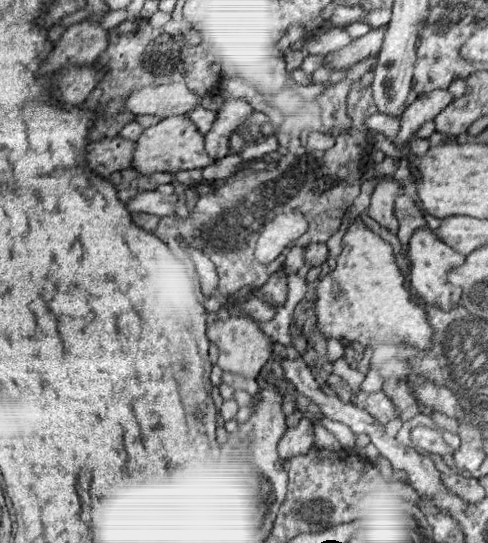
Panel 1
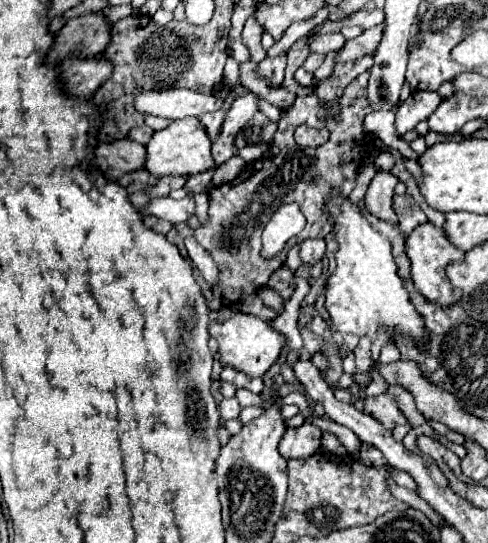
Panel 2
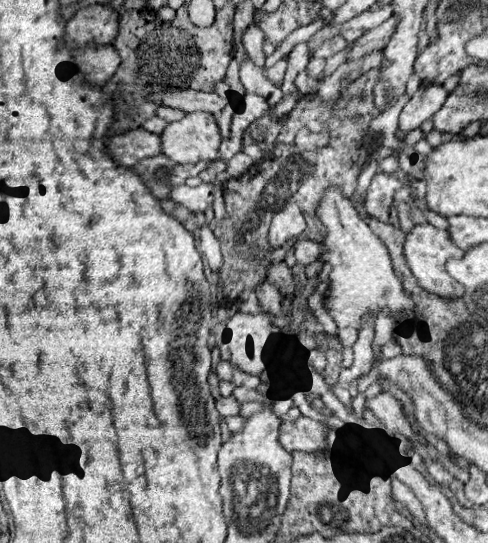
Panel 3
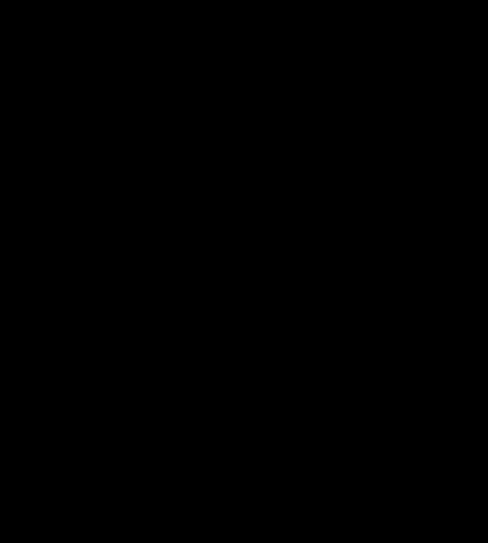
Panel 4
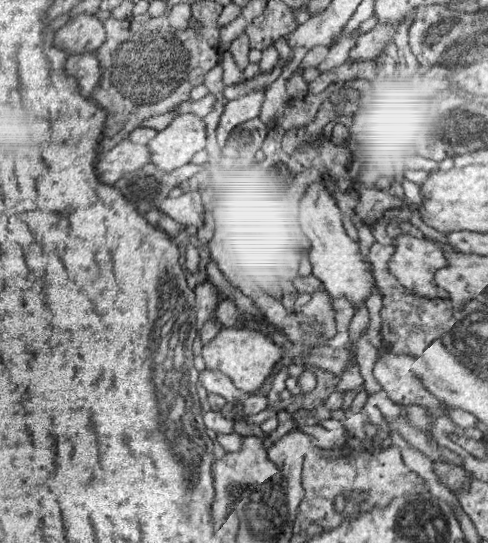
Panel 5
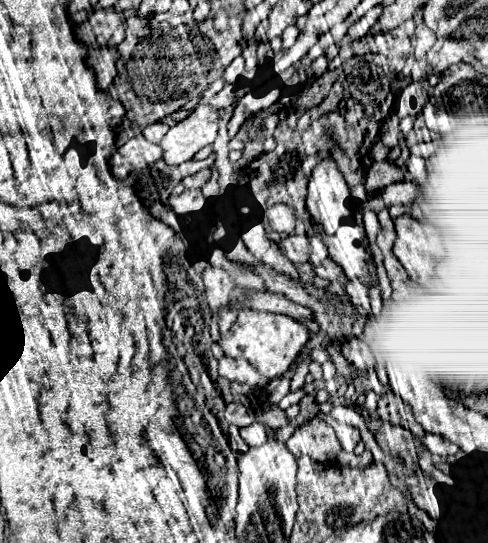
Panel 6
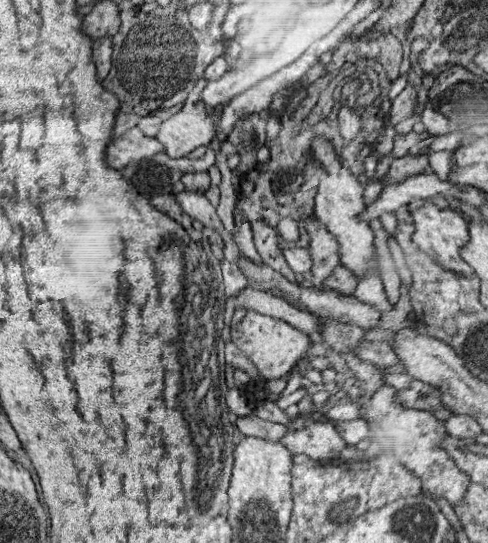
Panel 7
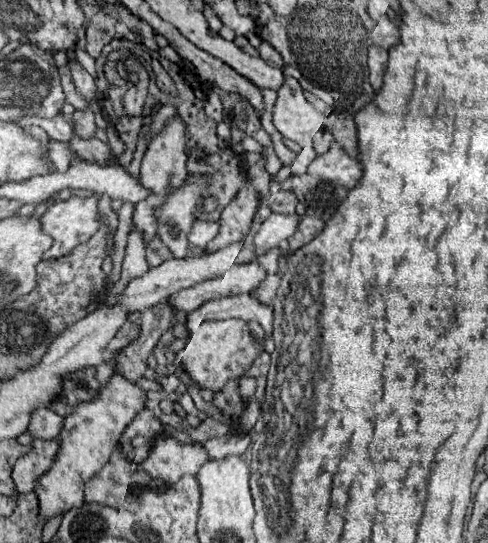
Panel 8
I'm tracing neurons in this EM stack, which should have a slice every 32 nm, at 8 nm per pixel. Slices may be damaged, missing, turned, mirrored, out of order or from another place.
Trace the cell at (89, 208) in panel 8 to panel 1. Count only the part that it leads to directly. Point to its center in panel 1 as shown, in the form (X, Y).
(431, 258)

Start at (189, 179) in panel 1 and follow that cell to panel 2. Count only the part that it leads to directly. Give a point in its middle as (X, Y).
(197, 183)

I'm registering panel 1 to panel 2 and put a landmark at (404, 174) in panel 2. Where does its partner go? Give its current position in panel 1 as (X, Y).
(407, 178)

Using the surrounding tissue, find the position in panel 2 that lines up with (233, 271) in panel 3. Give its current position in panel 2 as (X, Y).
(228, 275)

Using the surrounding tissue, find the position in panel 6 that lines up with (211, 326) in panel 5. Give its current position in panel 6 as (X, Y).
(226, 314)

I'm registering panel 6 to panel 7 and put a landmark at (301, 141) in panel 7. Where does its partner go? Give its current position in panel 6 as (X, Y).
(309, 126)

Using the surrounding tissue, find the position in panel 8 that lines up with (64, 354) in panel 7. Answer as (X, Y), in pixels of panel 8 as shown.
(423, 371)

